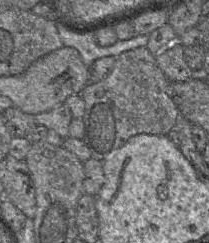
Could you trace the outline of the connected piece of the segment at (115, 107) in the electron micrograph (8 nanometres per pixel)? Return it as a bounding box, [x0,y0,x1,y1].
[80,47,179,162]

